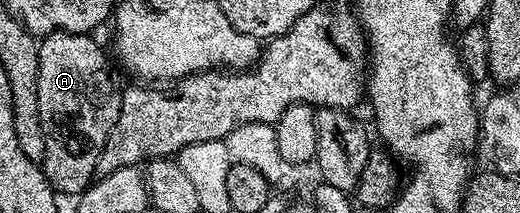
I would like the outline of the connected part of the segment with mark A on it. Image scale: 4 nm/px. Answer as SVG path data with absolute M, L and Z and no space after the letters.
M55 30L44 35L37 47L39 52L39 120L45 123L45 178L58 195L80 196L94 181L97 161L103 144L119 120L122 87L113 79L106 47L100 46L89 34L72 34Z

